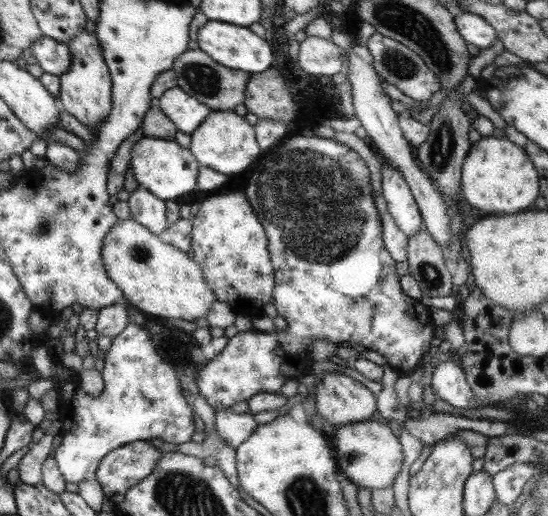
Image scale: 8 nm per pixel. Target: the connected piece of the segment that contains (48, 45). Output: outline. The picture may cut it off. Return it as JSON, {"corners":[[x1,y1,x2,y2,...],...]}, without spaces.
{"corners":[[43,35,29,50,36,56,38,64,46,73,62,76,72,67,70,48,50,37]]}

